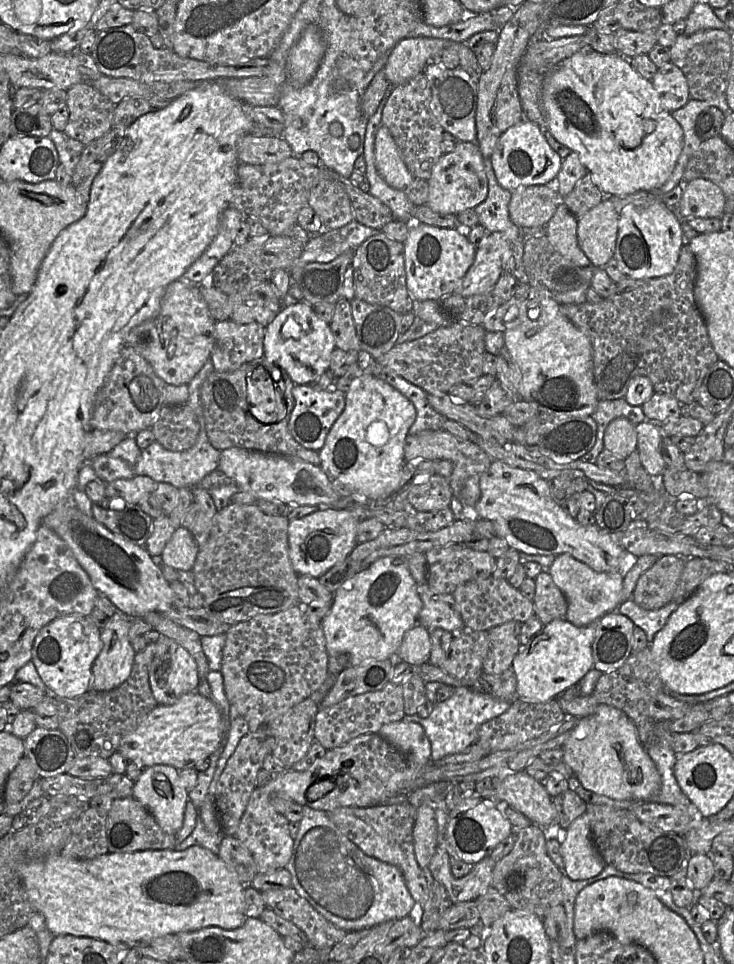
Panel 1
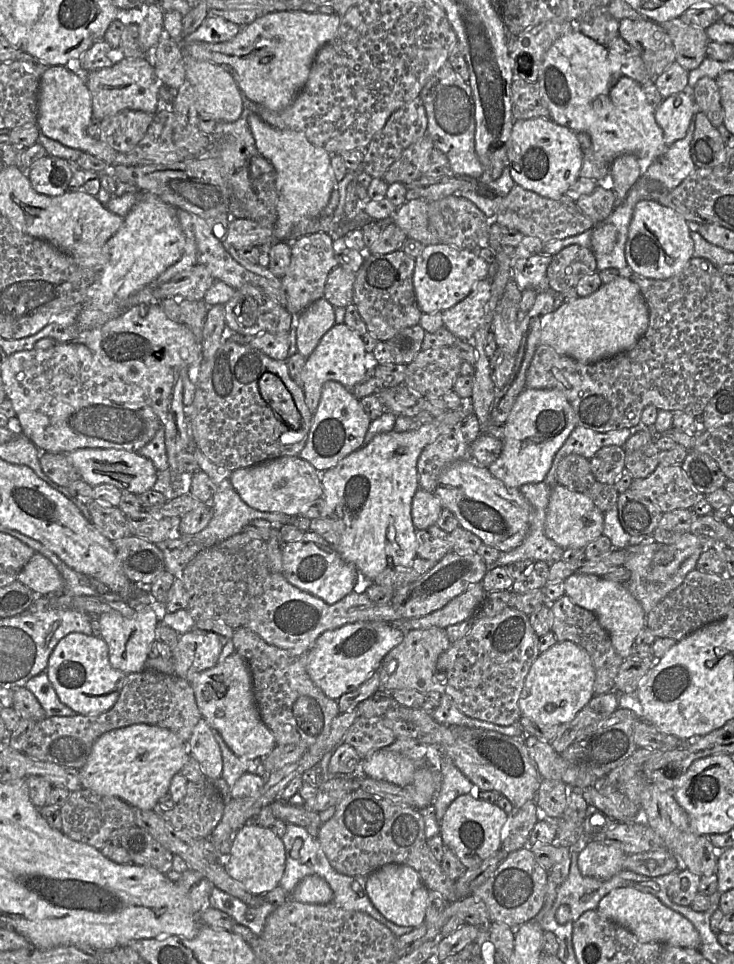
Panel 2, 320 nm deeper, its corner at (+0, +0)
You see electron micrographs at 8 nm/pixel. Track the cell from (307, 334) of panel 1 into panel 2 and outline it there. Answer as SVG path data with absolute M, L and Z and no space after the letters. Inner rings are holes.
M345 323L335 324L324 334L315 350L306 358L302 370L302 389L310 412L312 414L316 412L325 382L333 380L346 388L353 388L369 369L373 369L373 365L367 361L362 337Z

